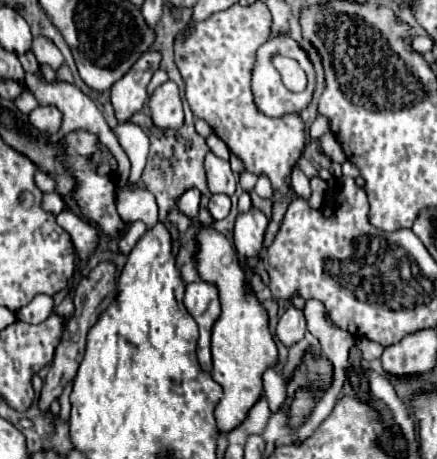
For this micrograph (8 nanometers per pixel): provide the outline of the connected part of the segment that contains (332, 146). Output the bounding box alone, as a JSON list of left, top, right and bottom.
[321,132,345,164]

